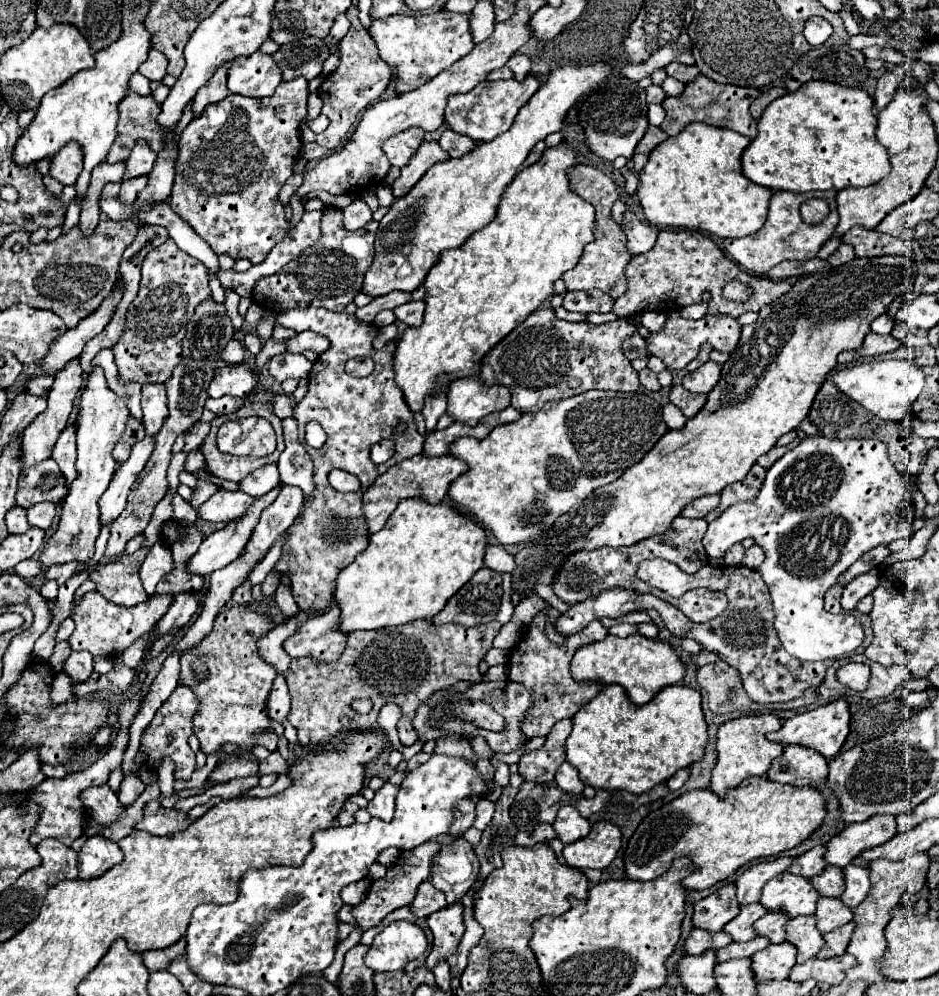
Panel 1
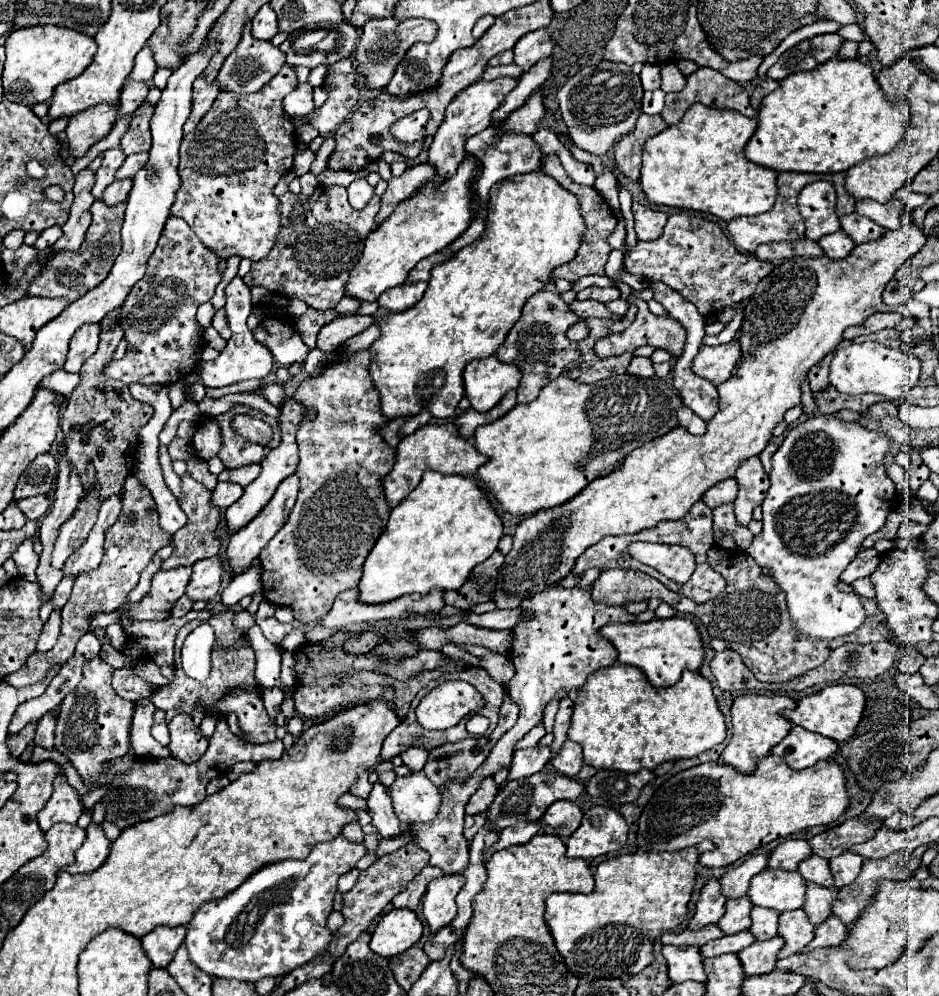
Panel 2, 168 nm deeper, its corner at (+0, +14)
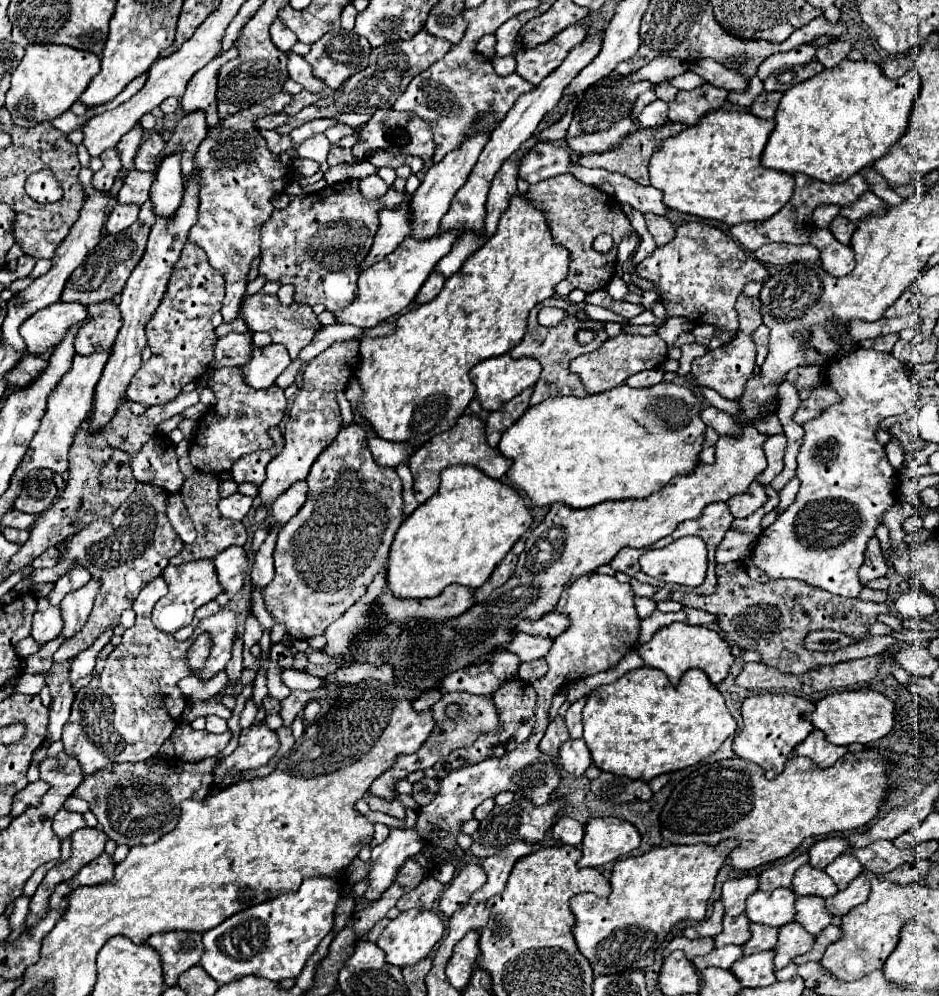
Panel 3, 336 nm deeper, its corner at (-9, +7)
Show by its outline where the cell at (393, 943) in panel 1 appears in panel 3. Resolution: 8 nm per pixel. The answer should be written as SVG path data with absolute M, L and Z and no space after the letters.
M412 909L412 911L400 913L396 919L390 919L390 923L380 933L376 945L386 953L386 961L390 965L406 967L422 961L434 949L434 945L442 939L442 935L444 935L444 919L440 915L432 911Z

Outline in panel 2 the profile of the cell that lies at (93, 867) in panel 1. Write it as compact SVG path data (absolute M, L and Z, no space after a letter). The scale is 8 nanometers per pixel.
M91 822L87 826L87 838L83 846L75 852L73 864L77 864L77 872L93 872L105 862L109 852L111 852L111 842L107 840L103 828Z

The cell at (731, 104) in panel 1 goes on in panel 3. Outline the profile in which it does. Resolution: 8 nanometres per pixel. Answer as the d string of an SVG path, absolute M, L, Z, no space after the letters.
M704 83L704 87L692 89L692 91L678 91L676 99L668 103L668 119L680 121L686 125L696 125L702 115L708 111L720 109L726 103L728 91L718 89L710 83Z

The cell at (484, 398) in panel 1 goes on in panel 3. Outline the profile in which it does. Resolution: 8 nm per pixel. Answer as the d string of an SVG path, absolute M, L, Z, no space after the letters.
M506 353L506 355L500 355L500 357L490 357L486 361L480 361L476 367L472 367L470 377L476 385L476 395L482 403L482 407L486 411L498 411L504 403L508 403L512 397L522 393L526 387L532 387L538 381L540 371L542 371L542 367L536 359L530 359L530 357L512 359Z

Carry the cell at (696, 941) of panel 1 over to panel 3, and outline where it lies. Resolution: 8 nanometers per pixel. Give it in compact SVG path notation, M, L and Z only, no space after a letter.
M674 937L668 947L664 949L664 953L672 953L680 949L688 959L696 957L696 955L706 955L714 949L714 939L712 937L702 937L702 939L688 939L688 937Z

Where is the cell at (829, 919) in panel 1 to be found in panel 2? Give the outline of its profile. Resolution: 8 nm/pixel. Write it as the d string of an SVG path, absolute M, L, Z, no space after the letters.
M807 884L807 900L805 912L813 924L825 922L833 914L833 900L837 900L835 888L821 888L817 884Z

